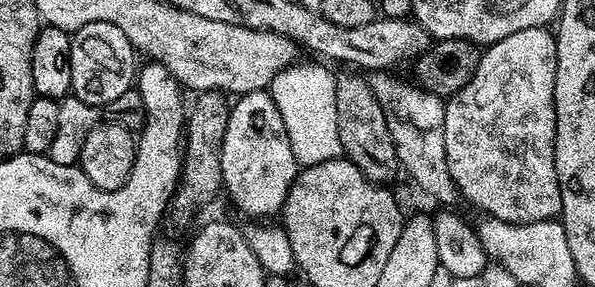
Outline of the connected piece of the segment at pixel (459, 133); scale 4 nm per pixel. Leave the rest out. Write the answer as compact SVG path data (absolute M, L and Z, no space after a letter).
M549 26L528 27L504 37L500 41L489 44L479 54L478 64L474 67L471 77L455 95L445 100L446 112L444 113L444 153L448 173L457 194L463 195L474 207L482 210L483 216L508 221L509 223L535 223L544 219L554 219L562 210L560 201L560 185L556 181L556 161L554 160L554 138L556 137L556 113L554 112L554 78L556 77L556 41L555 32Z

